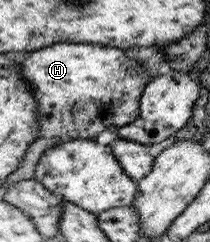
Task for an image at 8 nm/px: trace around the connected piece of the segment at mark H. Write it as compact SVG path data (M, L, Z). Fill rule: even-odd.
M58 42L26 53L20 62L20 77L28 81L38 103L36 121L40 125L40 138L68 140L94 139L110 125L120 127L134 122L143 88L154 75L142 69L126 50Z

